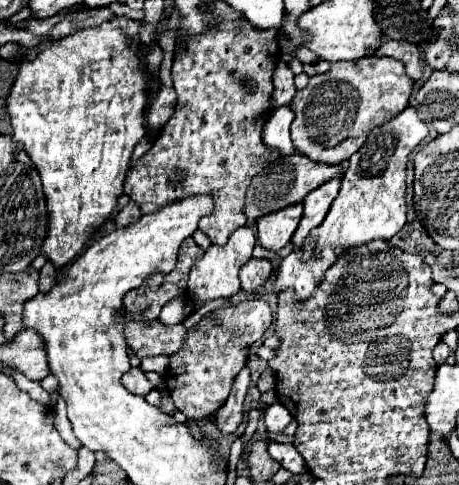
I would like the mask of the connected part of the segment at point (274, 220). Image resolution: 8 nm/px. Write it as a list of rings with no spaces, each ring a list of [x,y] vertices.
[[[303,204],[265,214],[257,220],[257,240],[265,250],[281,250],[293,236],[303,216]]]

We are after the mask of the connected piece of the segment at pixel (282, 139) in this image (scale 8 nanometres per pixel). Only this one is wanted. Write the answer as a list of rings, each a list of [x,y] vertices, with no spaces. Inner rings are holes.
[[[291,102],[275,108],[263,128],[263,142],[267,146],[281,150],[281,154],[295,152],[291,138],[289,138],[289,126],[291,126],[293,118],[295,118],[295,112],[291,110]]]

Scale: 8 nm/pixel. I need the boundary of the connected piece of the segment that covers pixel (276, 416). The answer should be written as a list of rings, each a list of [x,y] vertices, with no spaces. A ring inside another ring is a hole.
[[[275,402],[271,406],[265,408],[263,412],[263,420],[265,420],[265,426],[267,426],[267,432],[275,432],[275,434],[281,434],[285,430],[285,426],[293,420],[289,416],[289,410],[283,408],[283,404]]]

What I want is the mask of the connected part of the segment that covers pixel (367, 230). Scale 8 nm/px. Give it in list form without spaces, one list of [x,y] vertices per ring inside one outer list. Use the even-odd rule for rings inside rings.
[[[413,106],[405,108],[399,116],[387,120],[385,124],[373,128],[363,148],[359,148],[349,158],[349,168],[343,174],[339,194],[333,200],[327,218],[323,220],[319,228],[311,232],[311,236],[317,240],[311,260],[303,262],[301,250],[293,250],[287,258],[283,258],[275,278],[277,292],[285,288],[295,288],[297,296],[301,300],[307,300],[309,294],[317,288],[317,282],[321,282],[325,268],[331,268],[337,262],[337,256],[341,256],[341,252],[367,244],[375,238],[389,240],[405,226],[407,222],[407,202],[405,202],[407,160],[409,160],[409,154],[417,148],[417,144],[425,140],[427,134],[429,134],[427,124],[417,116],[417,110]]]

